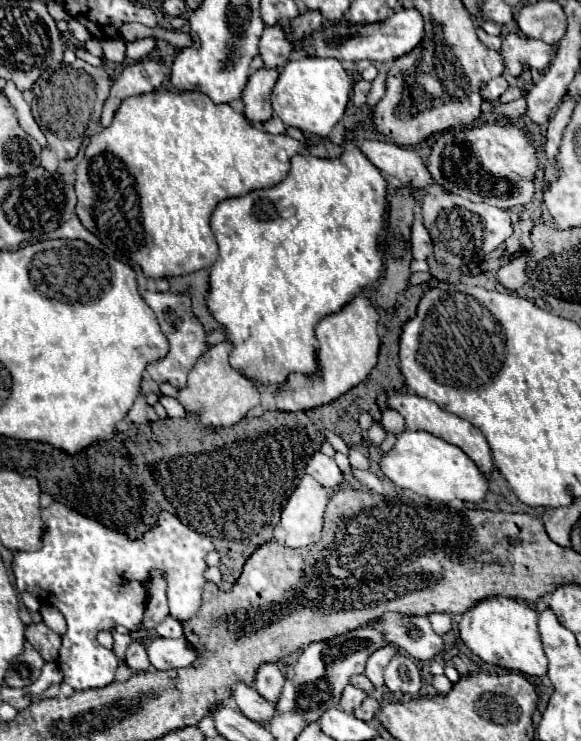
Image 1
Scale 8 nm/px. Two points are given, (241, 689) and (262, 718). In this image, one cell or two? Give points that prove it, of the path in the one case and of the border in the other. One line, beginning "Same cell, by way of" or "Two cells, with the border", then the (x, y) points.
Same cell, by way of (257, 708)

